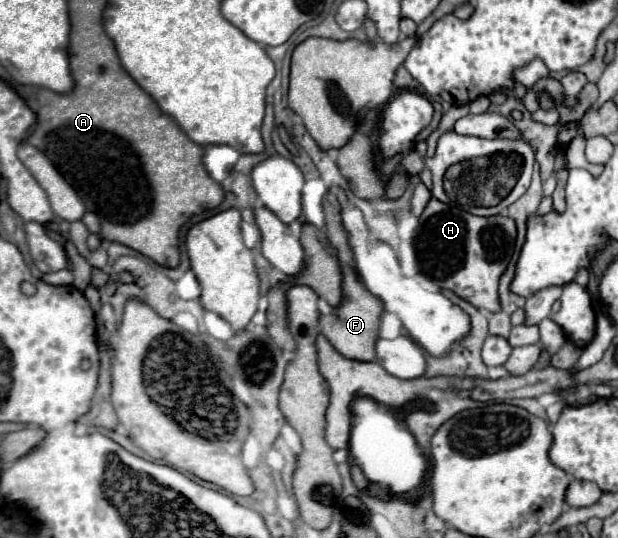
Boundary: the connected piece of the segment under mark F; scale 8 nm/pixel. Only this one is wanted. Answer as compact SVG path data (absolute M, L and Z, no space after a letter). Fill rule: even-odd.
M326 193L324 207L326 207L326 235L332 247L338 251L338 261L342 269L342 303L332 309L332 319L328 319L328 315L320 315L320 331L344 357L358 361L374 361L374 343L378 339L378 321L382 313L382 303L362 287L356 275L356 265L352 259L350 245L346 241L346 233L340 221L340 207L334 193Z

